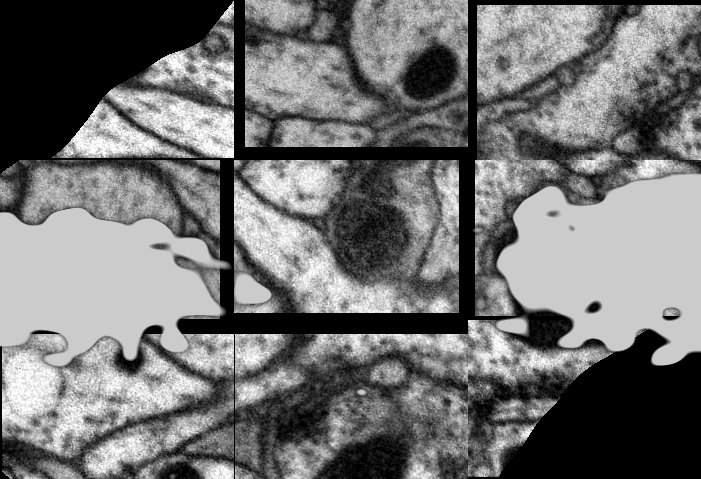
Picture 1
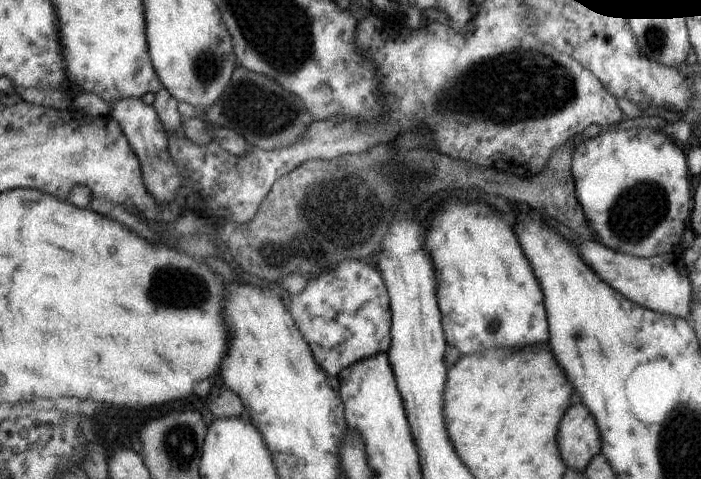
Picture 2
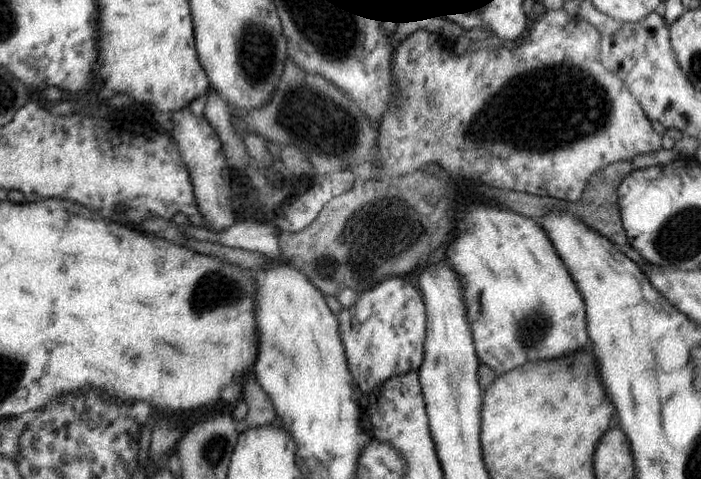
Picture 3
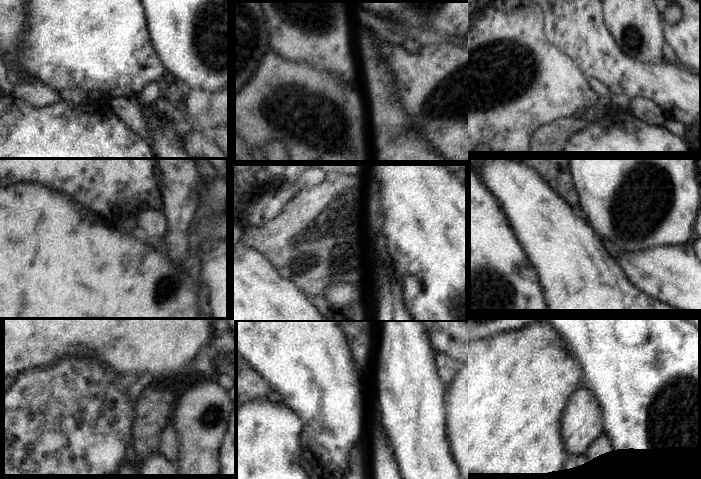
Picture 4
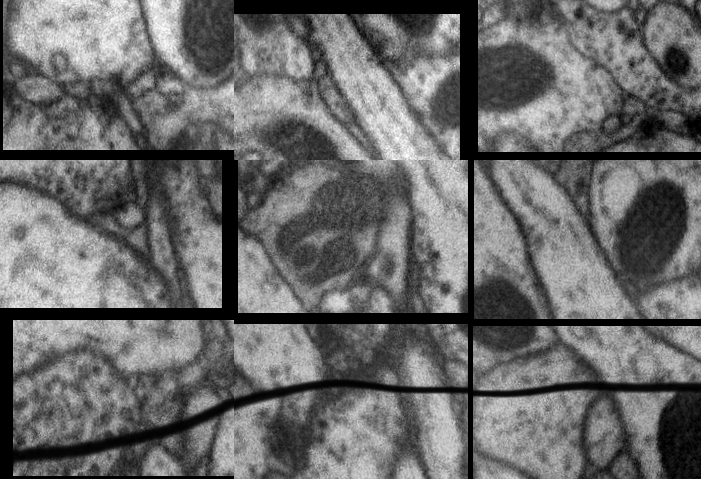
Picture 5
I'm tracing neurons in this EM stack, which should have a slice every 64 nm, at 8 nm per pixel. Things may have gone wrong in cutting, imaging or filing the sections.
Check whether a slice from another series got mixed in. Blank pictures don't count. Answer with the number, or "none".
none

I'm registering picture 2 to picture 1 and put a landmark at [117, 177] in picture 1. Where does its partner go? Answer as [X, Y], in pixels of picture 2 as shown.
[459, 445]

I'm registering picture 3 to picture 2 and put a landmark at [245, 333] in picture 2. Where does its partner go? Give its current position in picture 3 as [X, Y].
[283, 337]

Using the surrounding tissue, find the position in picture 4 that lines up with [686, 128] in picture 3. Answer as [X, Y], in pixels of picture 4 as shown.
[621, 85]

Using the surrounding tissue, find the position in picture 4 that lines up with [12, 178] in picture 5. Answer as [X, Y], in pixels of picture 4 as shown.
[29, 179]

